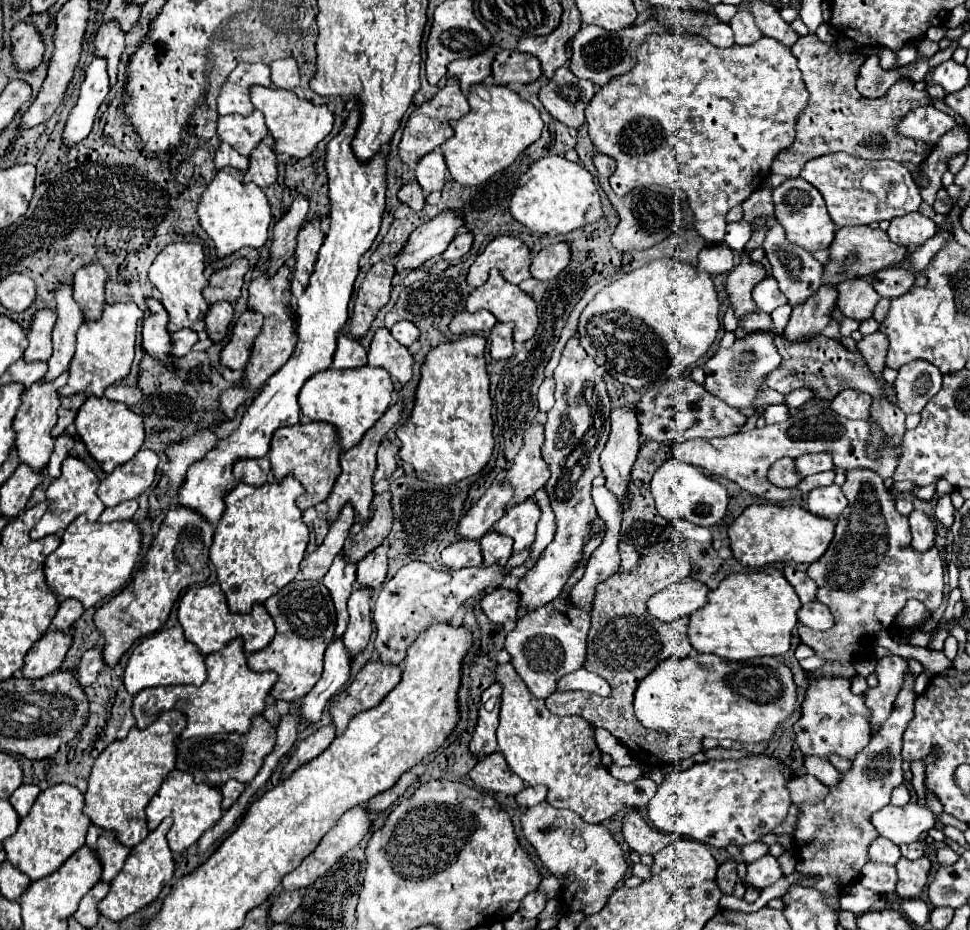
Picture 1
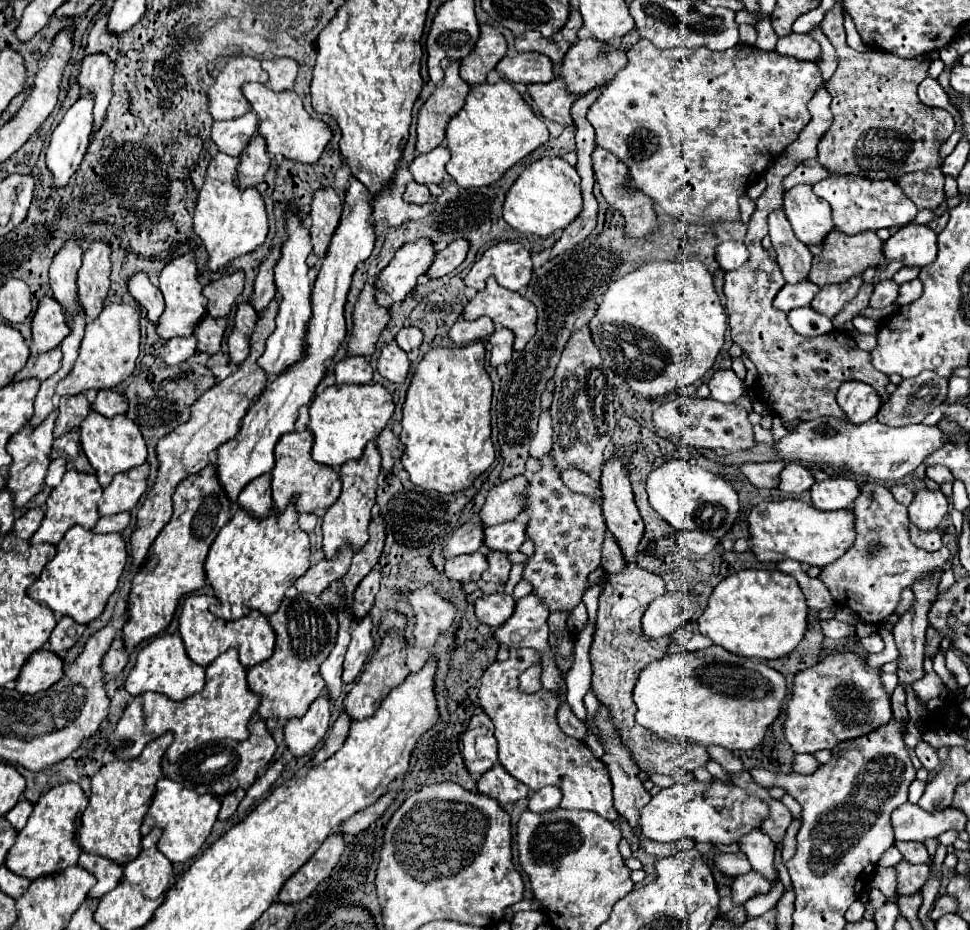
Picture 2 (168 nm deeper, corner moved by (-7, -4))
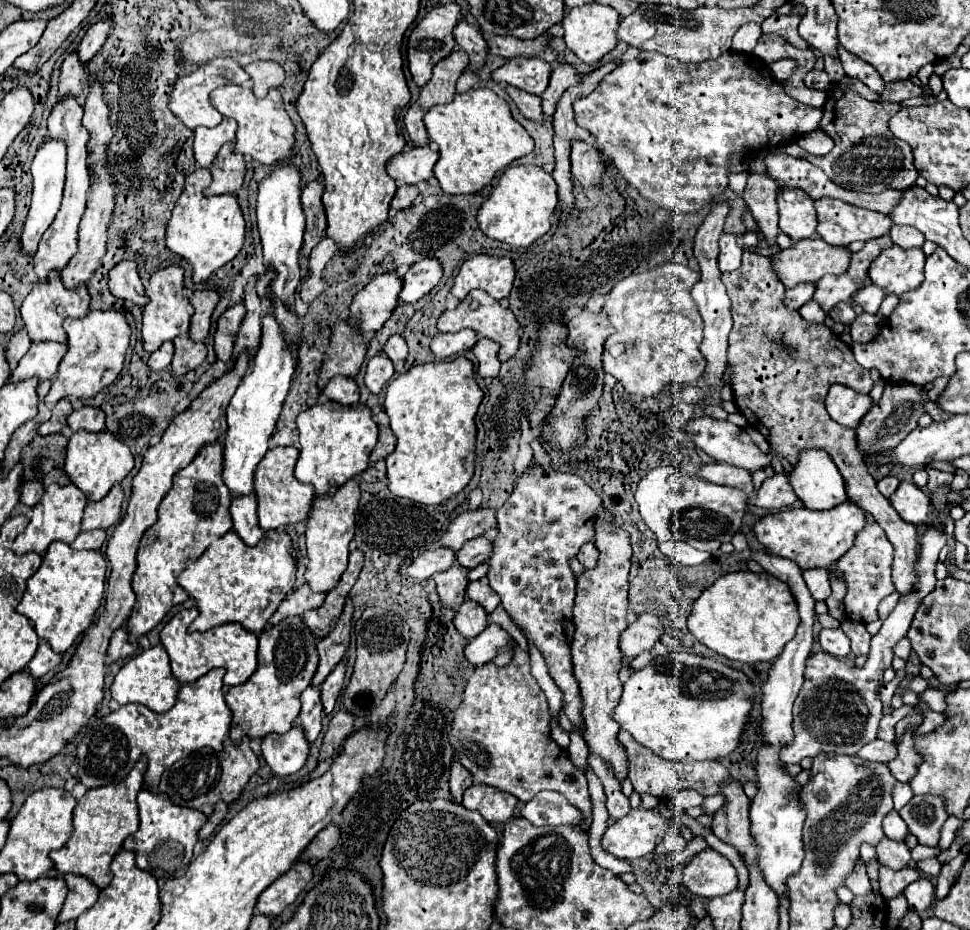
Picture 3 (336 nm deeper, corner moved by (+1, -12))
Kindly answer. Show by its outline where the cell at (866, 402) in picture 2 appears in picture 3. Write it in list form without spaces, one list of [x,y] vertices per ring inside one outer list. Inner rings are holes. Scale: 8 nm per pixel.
[[[832,385],[826,395],[826,411],[828,415],[850,429],[856,429],[860,419],[868,413],[868,407],[872,405],[870,395],[858,393],[846,385]]]

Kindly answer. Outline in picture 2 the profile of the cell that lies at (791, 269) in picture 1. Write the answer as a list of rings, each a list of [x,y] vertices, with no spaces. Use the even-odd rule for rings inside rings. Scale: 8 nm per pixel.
[[[782,209],[768,215],[770,239],[776,253],[776,261],[788,283],[800,283],[808,279],[814,255],[810,249],[794,237],[794,231]]]

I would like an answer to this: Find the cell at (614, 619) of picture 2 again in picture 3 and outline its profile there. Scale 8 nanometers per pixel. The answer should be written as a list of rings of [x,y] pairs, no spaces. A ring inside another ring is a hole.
[[[626,731],[618,733],[618,743],[626,749],[626,759],[628,759],[628,779],[634,785],[636,793],[648,793],[654,795],[658,799],[672,799],[676,797],[678,791],[682,789],[694,789],[698,791],[702,797],[708,795],[716,795],[720,791],[720,785],[724,781],[730,779],[728,769],[718,763],[718,761],[698,761],[698,763],[668,763],[666,759],[660,759],[656,755],[652,755],[652,751],[648,751],[646,747],[640,747]]]

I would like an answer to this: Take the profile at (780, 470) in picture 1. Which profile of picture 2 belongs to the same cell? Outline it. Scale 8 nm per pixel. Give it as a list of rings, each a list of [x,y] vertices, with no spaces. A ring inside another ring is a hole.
[[[768,461],[768,463],[744,463],[740,471],[750,479],[756,487],[778,487],[780,473],[784,469],[784,461]]]

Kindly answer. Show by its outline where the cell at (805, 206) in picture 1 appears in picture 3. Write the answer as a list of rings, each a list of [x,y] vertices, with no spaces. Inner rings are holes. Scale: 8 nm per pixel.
[[[782,187],[778,193],[780,229],[792,239],[800,241],[816,233],[816,211],[812,197],[802,189]]]

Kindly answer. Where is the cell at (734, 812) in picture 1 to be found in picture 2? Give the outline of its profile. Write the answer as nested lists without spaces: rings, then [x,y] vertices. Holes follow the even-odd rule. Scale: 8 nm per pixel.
[[[720,779],[676,783],[662,789],[640,813],[642,835],[654,841],[678,841],[690,837],[698,843],[710,845],[730,845],[738,843],[744,835],[758,829],[768,817],[768,805],[764,801],[754,801],[754,793],[742,787],[722,783]],[[752,801],[752,803],[750,803]]]

